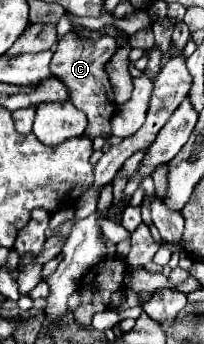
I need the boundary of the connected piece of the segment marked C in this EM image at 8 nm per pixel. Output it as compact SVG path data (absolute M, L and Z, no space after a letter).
M69 32L61 38L59 48L51 60L51 74L67 86L69 100L87 114L89 124L87 124L85 136L89 140L95 140L97 136L101 136L105 140L111 138L111 118L113 118L117 106L115 106L115 98L113 98L113 88L109 84L109 78L105 72L105 64L115 54L115 50L117 50L117 44L111 36L103 36L97 42L87 44L79 36L75 36L75 32Z

